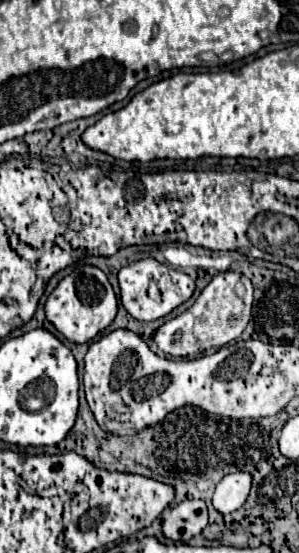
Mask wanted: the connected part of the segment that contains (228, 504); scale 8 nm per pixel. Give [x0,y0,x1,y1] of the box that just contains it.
[212,472,252,514]

